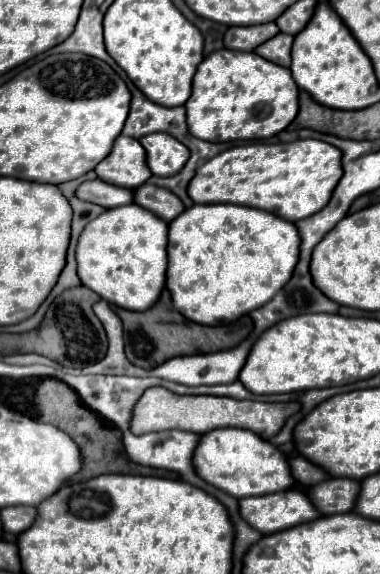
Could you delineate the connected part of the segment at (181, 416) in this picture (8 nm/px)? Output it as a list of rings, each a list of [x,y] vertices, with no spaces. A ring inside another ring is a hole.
[[[150,388],[138,400],[134,408],[134,418],[130,422],[130,430],[134,434],[146,432],[162,432],[162,430],[188,430],[196,434],[206,434],[216,428],[248,428],[254,430],[260,438],[272,440],[284,426],[284,422],[300,410],[300,402],[288,404],[270,404],[270,402],[254,402],[254,400],[236,400],[224,396],[180,396],[166,388]]]

